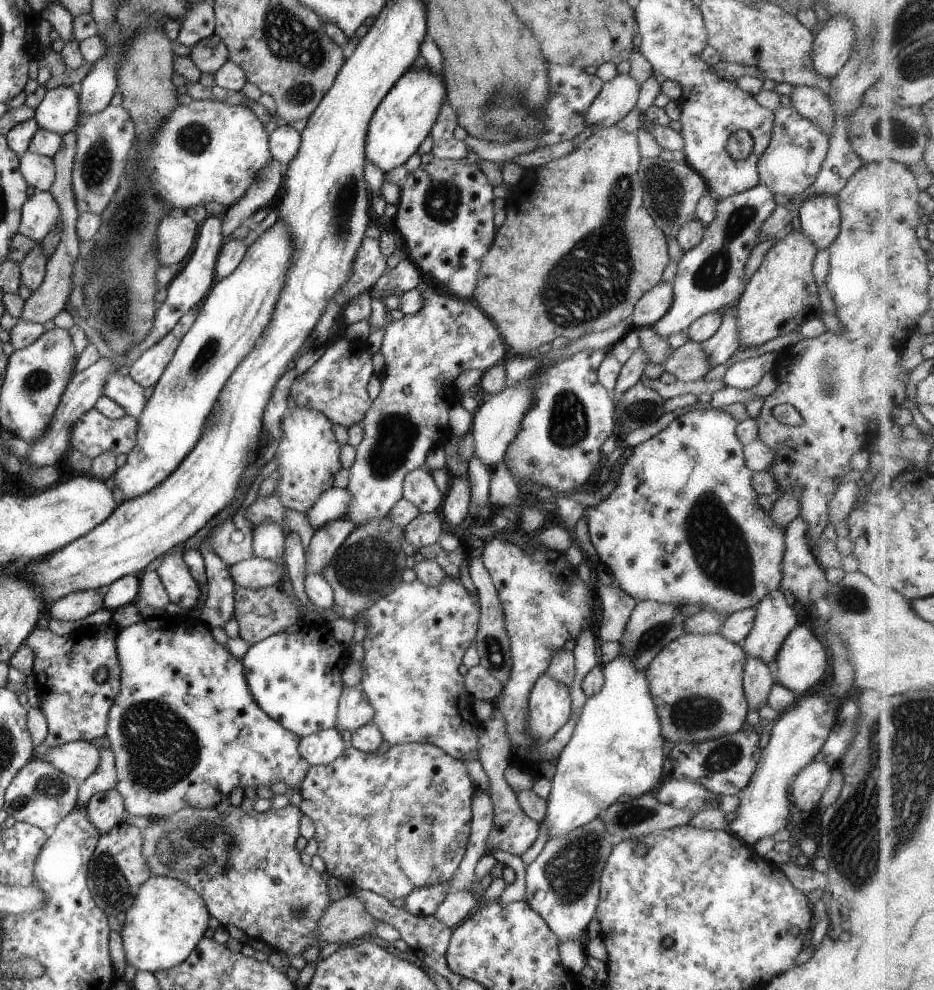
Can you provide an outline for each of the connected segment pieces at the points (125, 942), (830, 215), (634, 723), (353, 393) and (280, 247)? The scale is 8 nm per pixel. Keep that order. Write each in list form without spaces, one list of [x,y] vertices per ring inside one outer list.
[[[151,875],[141,883],[125,916],[119,933],[125,964],[133,966],[137,971],[155,973],[178,965],[189,956],[203,937],[209,913],[204,900],[183,881],[175,877]]]
[[[818,194],[805,197],[798,208],[800,231],[814,245],[816,250],[827,248],[837,236],[840,225],[840,212],[836,197],[828,194]]]
[[[619,649],[609,662],[602,665],[602,675],[603,684],[599,692],[586,698],[573,732],[556,760],[556,771],[550,778],[552,787],[545,799],[546,813],[539,823],[539,826],[545,825],[548,840],[583,826],[593,817],[599,817],[621,794],[635,798],[646,793],[661,778],[664,736],[656,704],[648,689],[645,669],[635,666],[632,658]]]
[[[339,338],[327,346],[321,356],[305,372],[297,375],[289,387],[297,407],[303,407],[324,414],[332,424],[347,428],[358,423],[368,412],[371,401],[365,386],[369,377],[374,374],[371,368],[371,357],[356,353],[344,338]]]
[[[277,219],[246,248],[241,262],[226,277],[215,282],[200,303],[198,315],[191,328],[183,335],[163,374],[153,385],[153,391],[137,417],[135,446],[126,454],[126,462],[117,467],[111,478],[111,489],[119,502],[142,495],[167,478],[179,462],[195,446],[209,416],[218,392],[242,359],[251,352],[264,326],[269,322],[292,253],[292,238],[288,228]]]

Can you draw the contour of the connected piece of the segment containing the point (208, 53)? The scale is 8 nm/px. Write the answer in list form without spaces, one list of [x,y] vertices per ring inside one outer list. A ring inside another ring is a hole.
[[[213,33],[191,46],[187,56],[201,73],[213,74],[228,59],[228,52],[223,41]]]

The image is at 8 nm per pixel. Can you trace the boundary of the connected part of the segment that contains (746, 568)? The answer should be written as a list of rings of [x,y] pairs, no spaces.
[[[703,407],[676,416],[667,427],[632,448],[631,454],[620,468],[619,478],[615,482],[616,486],[607,498],[601,500],[594,508],[585,507],[582,517],[587,518],[588,536],[598,561],[611,572],[618,588],[637,602],[655,601],[671,603],[679,607],[684,604],[701,604],[702,610],[716,610],[720,613],[727,613],[729,616],[739,609],[756,606],[764,595],[778,588],[782,575],[780,562],[784,551],[784,529],[775,524],[769,518],[768,511],[761,508],[754,500],[757,498],[757,494],[754,494],[751,486],[752,472],[744,465],[742,444],[734,433],[736,424],[737,421],[721,407]]]

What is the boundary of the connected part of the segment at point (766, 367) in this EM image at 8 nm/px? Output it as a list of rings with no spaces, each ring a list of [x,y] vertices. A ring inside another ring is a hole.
[[[777,352],[764,353],[756,357],[739,360],[727,367],[722,382],[725,386],[748,389],[757,384],[765,372],[772,371]]]

